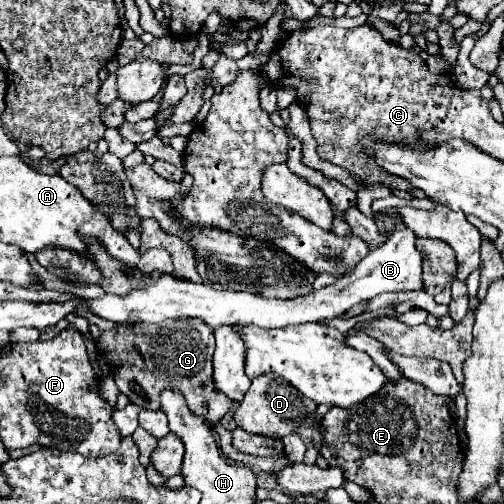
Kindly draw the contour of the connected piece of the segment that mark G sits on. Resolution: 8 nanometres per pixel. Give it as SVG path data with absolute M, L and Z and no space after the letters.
M180 318L160 324L116 324L114 330L100 334L96 348L108 362L118 390L140 408L160 410L162 390L182 392L188 408L208 422L220 422L232 408L230 398L212 390L214 330L200 318Z

